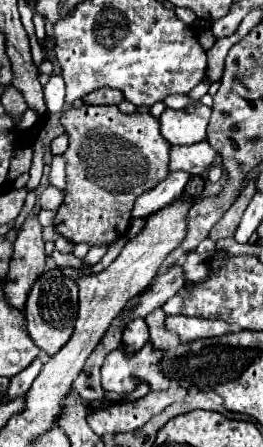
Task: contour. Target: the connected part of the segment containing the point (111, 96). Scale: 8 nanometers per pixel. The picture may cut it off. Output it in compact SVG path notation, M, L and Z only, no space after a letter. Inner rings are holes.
M96 89L94 93L88 93L84 97L84 101L88 105L118 105L124 101L122 93L118 93L118 89Z

